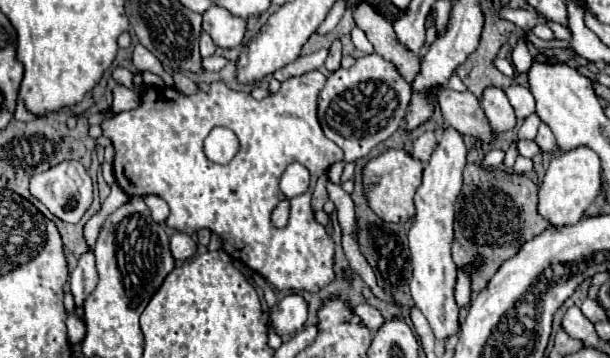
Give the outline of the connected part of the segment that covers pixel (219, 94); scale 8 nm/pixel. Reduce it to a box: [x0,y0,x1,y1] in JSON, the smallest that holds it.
[102,71,344,293]

